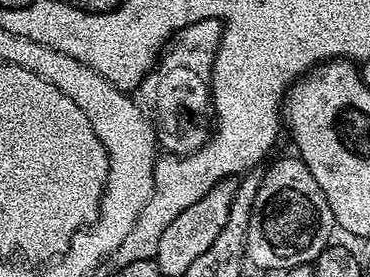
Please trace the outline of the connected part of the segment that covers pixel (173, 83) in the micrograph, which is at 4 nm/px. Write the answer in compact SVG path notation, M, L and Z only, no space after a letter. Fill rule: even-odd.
M205 21L201 29L198 25L190 25L175 34L165 52L156 60L155 68L144 75L137 90L138 100L153 122L154 133L159 135L160 143L167 148L164 150L179 157L198 154L206 146L203 144L213 137L211 72L214 74L217 69L222 30L217 21ZM201 29L207 32L206 37L199 37Z

